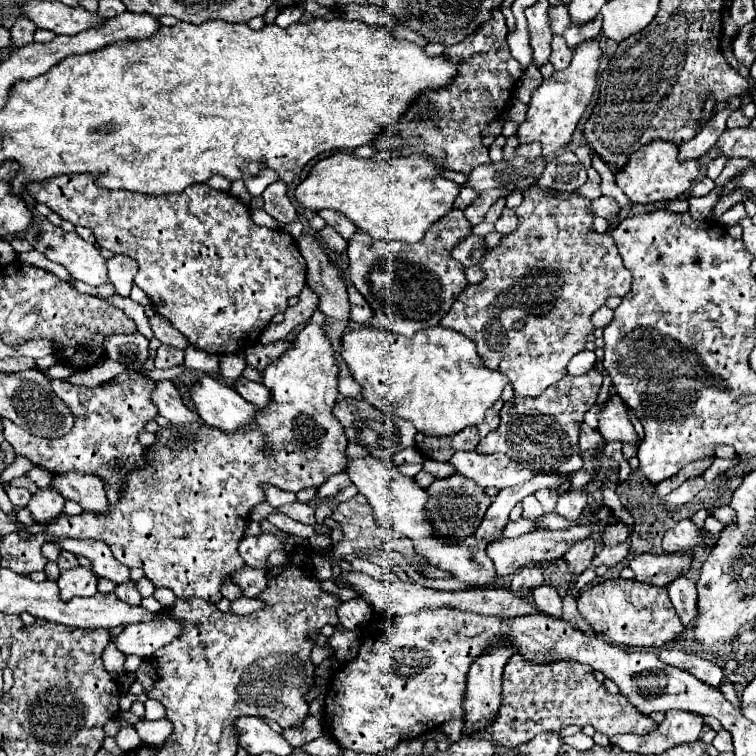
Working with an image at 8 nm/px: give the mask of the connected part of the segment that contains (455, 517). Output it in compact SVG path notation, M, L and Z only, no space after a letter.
M452 474L448 478L434 480L426 492L430 494L428 518L434 520L434 528L440 530L440 536L462 538L462 536L474 534L474 530L480 524L486 508L490 506L490 496L484 494L484 490L480 486L472 484L472 480L468 480L460 474Z

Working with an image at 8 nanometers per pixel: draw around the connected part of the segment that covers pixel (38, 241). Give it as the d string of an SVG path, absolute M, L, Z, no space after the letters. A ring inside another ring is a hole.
M42 220L38 224L32 224L26 230L26 240L32 244L32 248L36 248L38 252L42 252L48 260L62 264L72 274L74 280L82 280L82 282L86 282L90 286L100 286L100 284L108 282L106 260L102 258L100 250L94 244L84 242L76 232L64 232L62 228L54 226L52 222Z

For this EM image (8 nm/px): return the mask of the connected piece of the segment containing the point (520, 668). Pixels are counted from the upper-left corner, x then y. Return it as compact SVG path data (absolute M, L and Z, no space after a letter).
M512 656L502 674L502 704L498 722L494 722L492 740L502 746L520 746L530 742L536 734L548 730L562 730L570 724L596 726L606 736L632 732L646 734L656 724L642 712L638 712L621 693L608 694L598 684L594 670L576 664L574 660L558 660L556 664L528 664L524 656Z

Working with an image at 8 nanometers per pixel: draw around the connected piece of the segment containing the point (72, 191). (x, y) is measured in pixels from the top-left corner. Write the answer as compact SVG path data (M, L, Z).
M76 174L76 180L44 180L44 182L32 182L28 184L28 192L42 204L48 204L54 212L58 212L64 220L70 220L76 226L86 226L94 232L96 236L96 244L100 248L108 248L112 252L126 252L128 256L132 256L140 266L138 273L134 278L134 283L138 284L152 300L154 310L164 316L166 320L172 322L172 326L176 330L180 330L188 342L194 348L200 348L208 354L234 354L234 352L242 352L250 346L254 346L254 342L260 338L260 334L264 332L264 328L270 324L272 316L278 312L284 312L288 308L288 298L298 296L306 284L306 262L298 252L296 240L292 236L288 236L284 230L270 230L264 226L256 226L250 220L250 208L246 204L242 204L238 198L234 198L228 192L220 192L210 188L208 184L194 184L188 186L182 194L160 194L160 196L152 196L152 194L136 194L136 192L128 192L128 190L102 190L98 186L94 186L94 176L92 174Z

